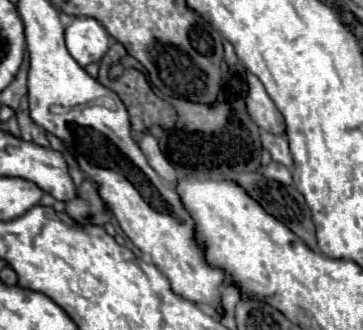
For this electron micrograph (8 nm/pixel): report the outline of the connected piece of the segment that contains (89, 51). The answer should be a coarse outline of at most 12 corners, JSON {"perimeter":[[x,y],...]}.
{"perimeter":[[74,17],[66,47],[80,67],[98,63],[110,35],[94,17]]}

